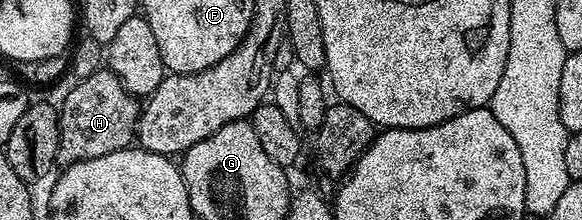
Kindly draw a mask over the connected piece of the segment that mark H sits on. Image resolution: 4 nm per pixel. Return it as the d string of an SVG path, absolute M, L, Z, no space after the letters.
M110 70L89 74L89 78L72 83L67 97L59 108L59 158L58 163L66 166L89 158L101 158L101 154L113 154L136 143L135 127L139 125L140 101L117 79Z

